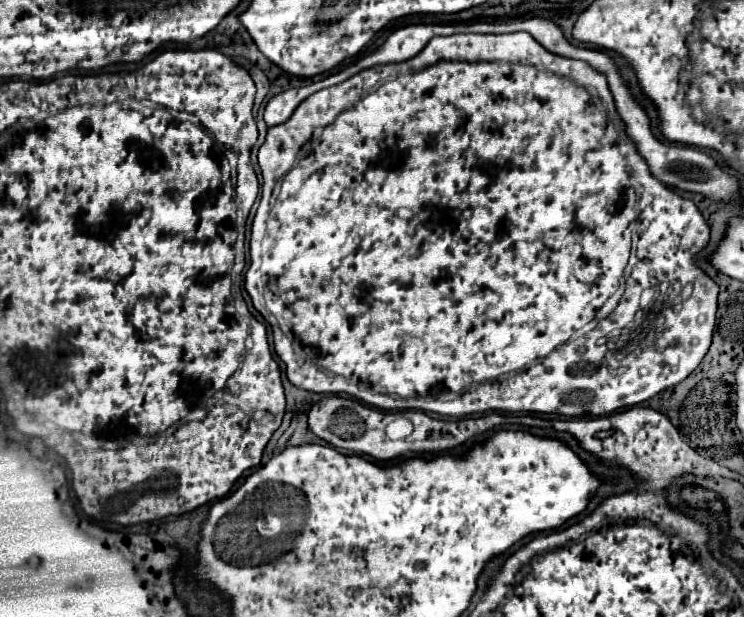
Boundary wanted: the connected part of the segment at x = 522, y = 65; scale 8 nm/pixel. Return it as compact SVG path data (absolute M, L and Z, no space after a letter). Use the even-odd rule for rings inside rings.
M526 32L436 36L418 56L402 64L372 66L338 86L324 88L306 98L288 122L268 128L266 140L258 150L258 166L262 172L262 204L252 222L252 264L244 275L246 291L255 309L270 325L274 350L286 364L286 376L290 378L290 382L298 388L318 394L346 392L382 410L424 410L454 418L486 410L544 412L572 418L594 418L636 406L656 396L658 392L682 382L688 374L692 374L692 370L708 352L712 342L712 330L716 324L718 286L710 276L702 272L700 266L696 266L696 254L706 246L710 238L710 228L694 202L684 200L682 196L654 180L644 162L642 170L634 170L634 164L630 164L632 176L628 174L626 158L620 152L625 129L625 124L616 111L615 102L610 98L608 82L602 74L592 70L586 62L550 54ZM370 86L378 88L370 92ZM276 180L282 180L282 184L272 206L270 198ZM633 240L636 240L635 248L639 261L626 278L624 294L614 312L594 326L594 312L618 288L618 280L628 262L628 256L631 255ZM649 289L653 291L653 298L650 298L650 304L642 308L642 320L639 320L638 311L636 312L638 302L643 290ZM658 308L662 308L660 318L656 320L660 326L648 326L644 336L634 340L634 336L638 336L638 328L642 328L642 324L646 324L650 316L658 316ZM628 322L631 322L631 328L625 330L624 326ZM630 340L634 340L636 346L632 360L626 360L624 364L602 364L602 360L606 360L606 356L614 352L614 348L610 348L608 344L622 348L622 344L630 344Z

